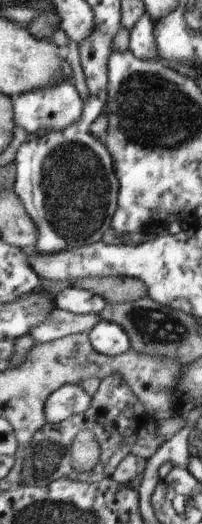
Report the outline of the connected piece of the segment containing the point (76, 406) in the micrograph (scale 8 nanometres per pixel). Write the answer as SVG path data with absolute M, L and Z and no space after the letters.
M64 385L50 395L46 403L46 420L56 424L66 419L81 416L89 409L93 397L89 397L81 386Z

